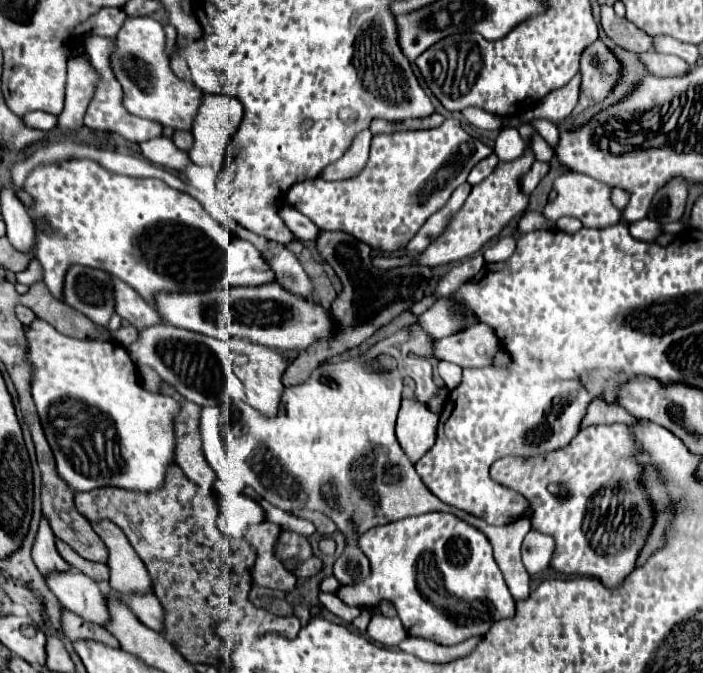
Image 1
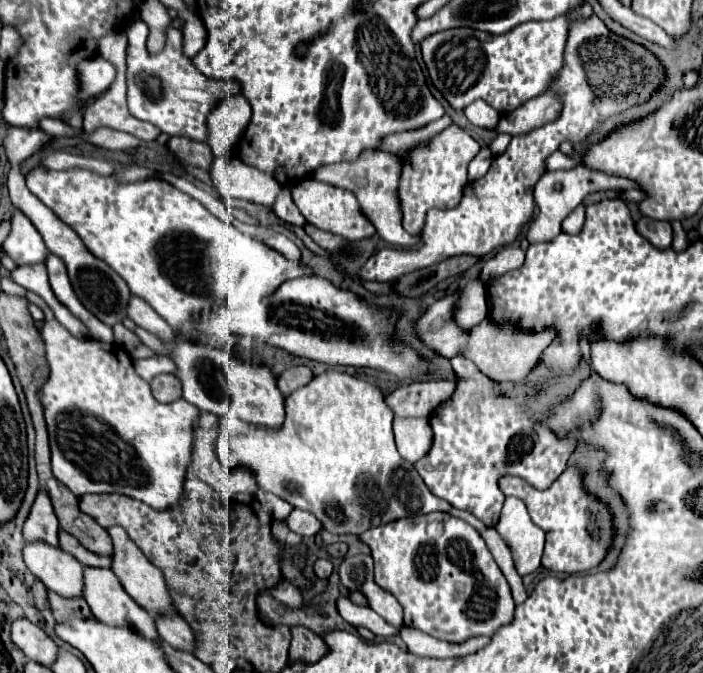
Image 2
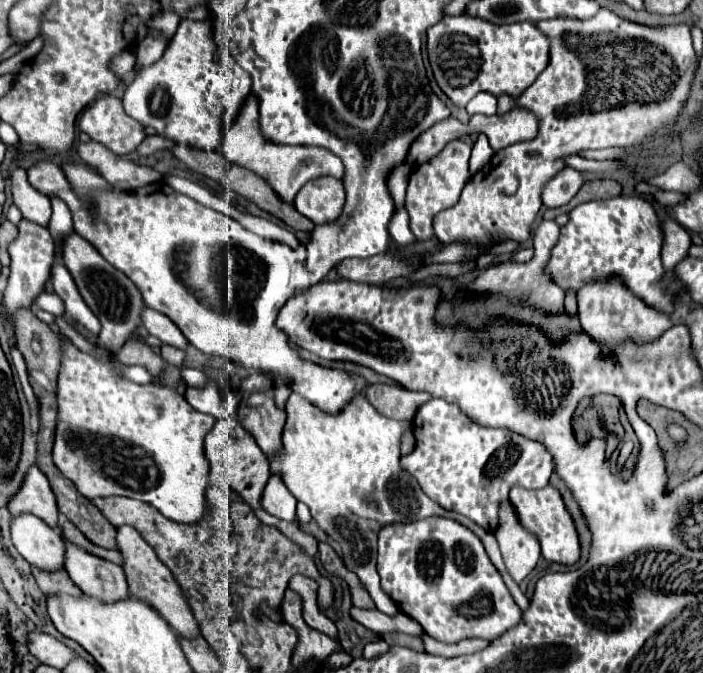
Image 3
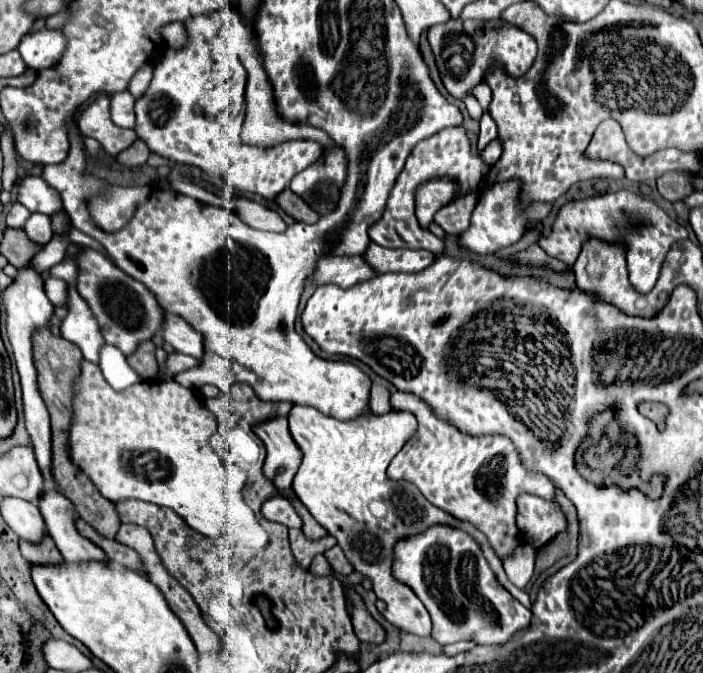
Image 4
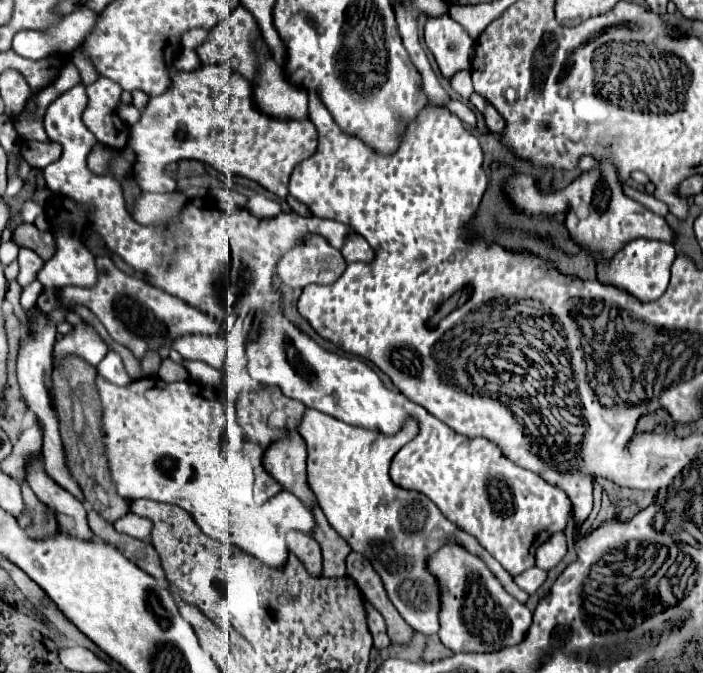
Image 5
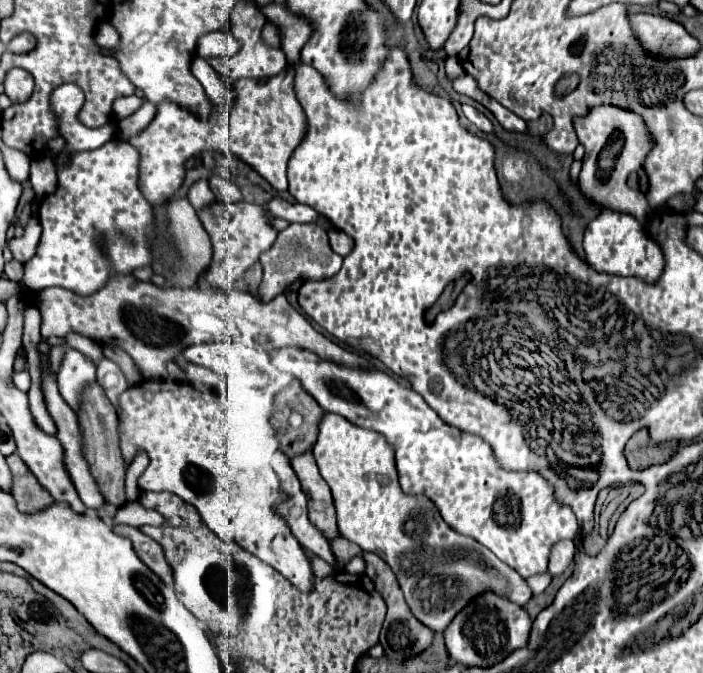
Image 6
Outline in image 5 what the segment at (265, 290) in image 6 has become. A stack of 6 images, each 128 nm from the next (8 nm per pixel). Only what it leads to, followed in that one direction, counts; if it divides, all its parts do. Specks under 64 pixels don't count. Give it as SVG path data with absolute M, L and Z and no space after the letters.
M308 236L278 264L278 278L292 288L308 284L334 284L346 268L342 252L334 250L322 236Z

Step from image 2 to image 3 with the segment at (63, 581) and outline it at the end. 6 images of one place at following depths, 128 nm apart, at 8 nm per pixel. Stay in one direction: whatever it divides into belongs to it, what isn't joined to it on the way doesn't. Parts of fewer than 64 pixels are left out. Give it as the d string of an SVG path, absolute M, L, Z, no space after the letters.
M32 514L12 518L12 542L30 566L48 572L64 568L66 546L62 542L62 534L40 518Z

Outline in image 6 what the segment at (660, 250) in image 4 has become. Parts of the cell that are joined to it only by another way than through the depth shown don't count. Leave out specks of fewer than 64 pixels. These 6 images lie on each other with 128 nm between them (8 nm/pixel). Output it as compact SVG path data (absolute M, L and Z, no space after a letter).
M612 210L600 212L588 224L584 234L584 252L588 264L592 264L596 272L636 276L642 278L646 284L656 282L664 270L664 254L660 252L658 244L648 236L644 226L638 220L630 218L630 215Z

